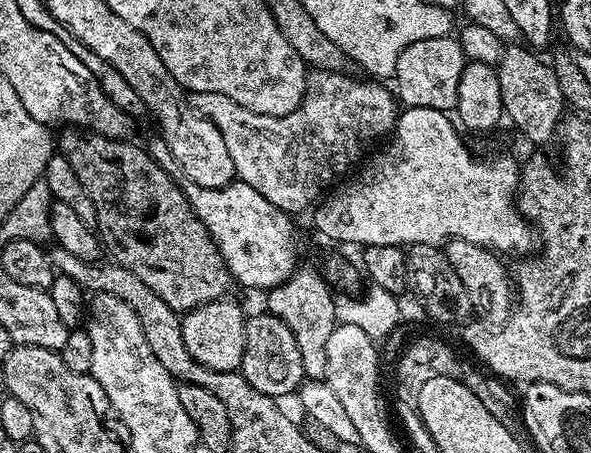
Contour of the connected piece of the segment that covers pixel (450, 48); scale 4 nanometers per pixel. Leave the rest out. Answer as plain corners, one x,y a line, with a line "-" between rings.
449,35
431,37
431,41
415,41
415,45
407,45
407,49
399,53
393,74
395,84
397,83
396,98
405,107
452,112
457,105
459,77
463,77
466,62
460,42

